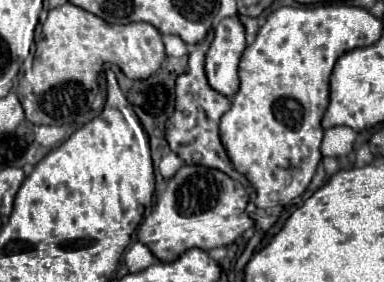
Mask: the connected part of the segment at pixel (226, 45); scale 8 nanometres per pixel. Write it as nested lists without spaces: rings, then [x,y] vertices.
[[[228,16],[218,24],[218,34],[206,54],[206,76],[214,90],[228,98],[238,92],[238,64],[246,50],[246,28],[240,18]]]

